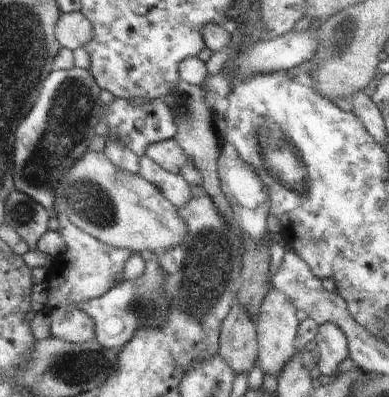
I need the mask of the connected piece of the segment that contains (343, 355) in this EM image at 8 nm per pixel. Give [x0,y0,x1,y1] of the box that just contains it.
[315,323,349,379]

